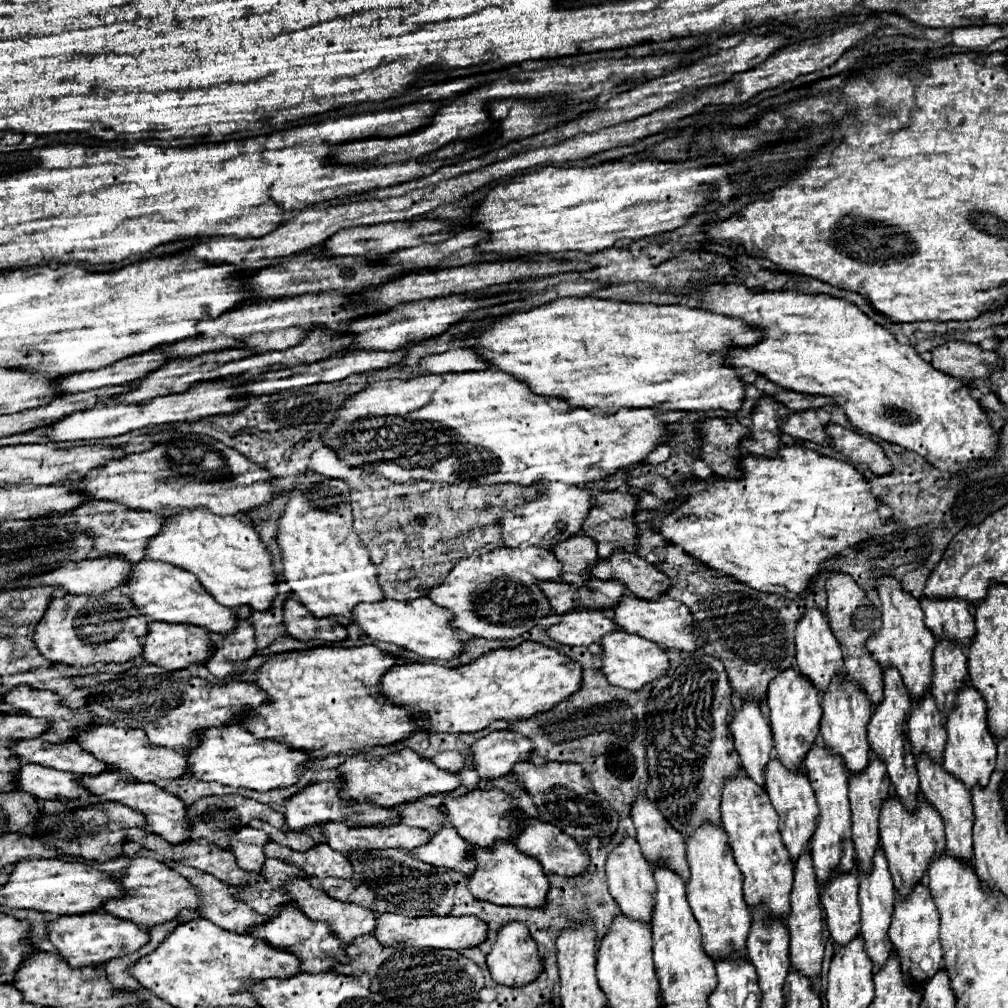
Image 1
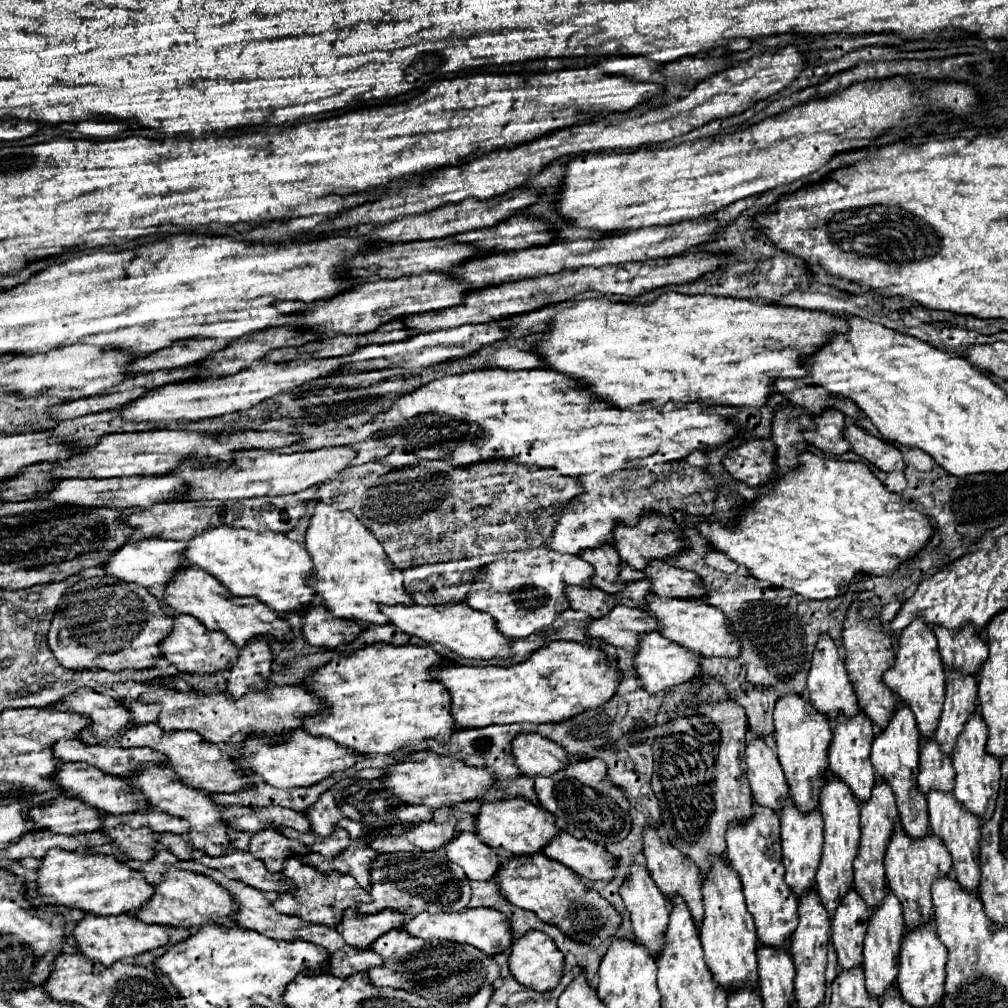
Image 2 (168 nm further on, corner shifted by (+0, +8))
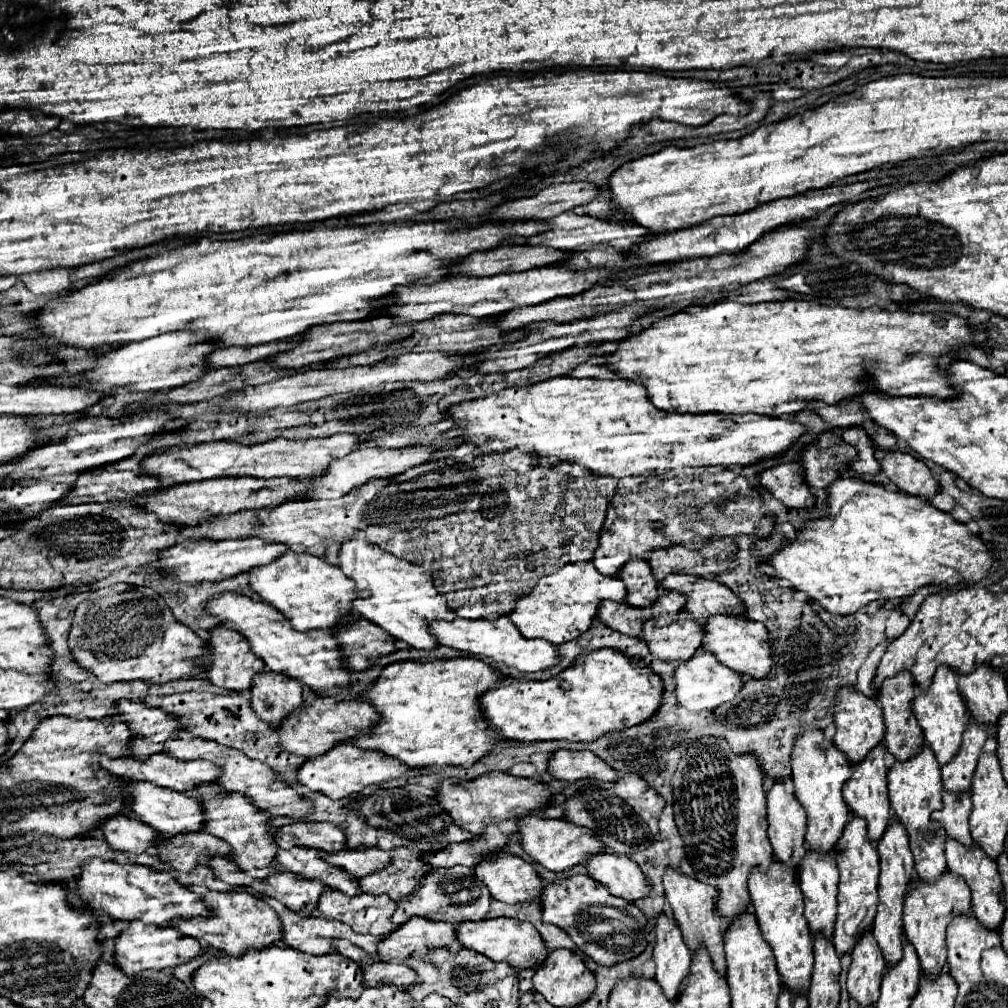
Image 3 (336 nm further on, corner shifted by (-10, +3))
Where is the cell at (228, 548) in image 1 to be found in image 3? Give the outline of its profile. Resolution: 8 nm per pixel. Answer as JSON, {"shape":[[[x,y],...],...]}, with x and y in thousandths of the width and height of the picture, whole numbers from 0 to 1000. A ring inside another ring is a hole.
{"shape":[[[284,547],[284,551],[272,559],[250,564],[246,570],[250,586],[256,588],[260,596],[272,600],[282,612],[286,612],[290,622],[296,626],[331,624],[339,620],[345,610],[349,610],[347,606],[353,590],[347,572],[343,572],[337,563],[329,563],[312,551],[294,551],[292,547]]]}

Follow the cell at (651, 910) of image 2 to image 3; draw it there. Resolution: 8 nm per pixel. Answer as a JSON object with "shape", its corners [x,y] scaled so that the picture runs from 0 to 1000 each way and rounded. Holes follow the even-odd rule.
{"shape":[[[655,908],[649,918],[651,939],[649,939],[649,955],[651,955],[651,973],[659,981],[659,987],[665,993],[671,993],[675,985],[675,975],[685,963],[687,945],[681,939],[677,926],[669,912]]]}

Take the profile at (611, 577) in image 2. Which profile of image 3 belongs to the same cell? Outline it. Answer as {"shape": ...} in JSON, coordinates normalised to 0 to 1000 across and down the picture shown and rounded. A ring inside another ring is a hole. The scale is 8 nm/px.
{"shape":[[[639,555],[625,557],[623,561],[617,563],[617,566],[611,572],[615,572],[623,582],[623,592],[621,592],[623,600],[645,602],[653,594],[653,578],[647,572],[643,557]]]}

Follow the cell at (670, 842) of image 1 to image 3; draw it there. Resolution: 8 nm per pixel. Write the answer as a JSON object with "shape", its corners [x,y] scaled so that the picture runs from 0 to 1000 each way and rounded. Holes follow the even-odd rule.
{"shape":[[[667,860],[661,862],[659,882],[661,882],[661,892],[669,904],[669,912],[673,914],[673,920],[677,924],[677,930],[683,941],[692,943],[700,939],[708,955],[708,961],[714,965],[714,969],[720,969],[720,951],[718,951],[718,941],[716,941],[716,912],[710,902],[710,894],[712,894],[710,884],[675,864],[669,864]]]}

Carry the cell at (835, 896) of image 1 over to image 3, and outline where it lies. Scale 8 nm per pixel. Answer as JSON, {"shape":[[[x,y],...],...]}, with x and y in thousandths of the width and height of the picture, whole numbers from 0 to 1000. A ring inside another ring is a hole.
{"shape":[[[857,924],[845,943],[845,957],[841,963],[841,987],[853,999],[865,999],[871,993],[875,965],[879,965],[879,961],[881,957],[865,924]]]}

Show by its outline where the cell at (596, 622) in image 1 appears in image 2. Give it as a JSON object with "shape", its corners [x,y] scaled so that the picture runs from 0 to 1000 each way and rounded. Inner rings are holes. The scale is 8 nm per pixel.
{"shape":[[[609,601],[603,611],[585,615],[581,627],[585,633],[593,633],[599,639],[629,645],[637,627],[651,625],[651,615],[637,603]]]}

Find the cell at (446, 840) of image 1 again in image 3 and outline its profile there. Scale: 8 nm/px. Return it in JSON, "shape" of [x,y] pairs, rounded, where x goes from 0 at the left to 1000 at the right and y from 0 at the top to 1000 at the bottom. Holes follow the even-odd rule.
{"shape":[[[506,846],[482,850],[472,860],[472,870],[486,882],[490,892],[506,898],[532,894],[538,890],[540,882],[532,862]]]}

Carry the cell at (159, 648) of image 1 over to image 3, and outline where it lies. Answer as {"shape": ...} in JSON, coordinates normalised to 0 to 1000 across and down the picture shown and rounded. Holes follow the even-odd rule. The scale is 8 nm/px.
{"shape":[[[214,622],[208,628],[208,636],[206,642],[210,644],[210,648],[206,650],[208,654],[208,664],[204,666],[206,676],[214,682],[222,682],[228,686],[246,686],[250,682],[252,670],[264,666],[264,660],[260,660],[260,654],[254,652],[248,644],[248,638],[244,636],[244,632],[240,632],[236,626],[226,624],[226,622]]]}

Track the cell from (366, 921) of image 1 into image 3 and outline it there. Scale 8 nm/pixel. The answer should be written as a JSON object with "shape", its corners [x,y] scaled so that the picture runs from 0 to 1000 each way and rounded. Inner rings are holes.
{"shape":[[[409,910],[375,936],[375,951],[383,955],[399,955],[405,949],[421,951],[431,939],[440,939],[452,947],[458,943],[452,922],[454,918],[450,916],[435,916],[421,910]]]}

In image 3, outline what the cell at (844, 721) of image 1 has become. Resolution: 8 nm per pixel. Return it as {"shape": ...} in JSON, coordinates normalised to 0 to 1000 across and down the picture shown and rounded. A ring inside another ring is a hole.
{"shape":[[[871,739],[869,743],[865,743],[861,747],[861,751],[851,757],[845,759],[845,771],[843,775],[837,779],[837,795],[843,801],[843,805],[849,811],[855,811],[861,818],[861,834],[869,836],[873,834],[873,830],[877,828],[879,820],[885,814],[883,809],[883,795],[881,795],[881,783],[879,783],[879,759],[877,759],[877,739]]]}

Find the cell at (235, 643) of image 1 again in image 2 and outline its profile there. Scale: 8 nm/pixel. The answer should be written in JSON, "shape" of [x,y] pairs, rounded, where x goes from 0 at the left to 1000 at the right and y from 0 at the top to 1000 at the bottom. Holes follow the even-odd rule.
{"shape":[[[254,633],[248,635],[242,643],[238,643],[236,659],[226,663],[224,687],[230,692],[244,688],[246,683],[264,683],[266,671],[270,667],[270,647],[266,643],[266,635]]]}

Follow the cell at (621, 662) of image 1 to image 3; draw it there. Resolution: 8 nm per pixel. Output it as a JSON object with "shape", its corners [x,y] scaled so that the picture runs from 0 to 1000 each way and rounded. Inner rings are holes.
{"shape":[[[697,643],[690,646],[690,650],[685,656],[677,656],[669,668],[671,672],[671,689],[677,701],[685,705],[696,705],[696,703],[710,703],[722,695],[726,695],[732,686],[736,684],[738,676],[732,666],[726,666],[724,662],[716,660],[706,648]]]}

